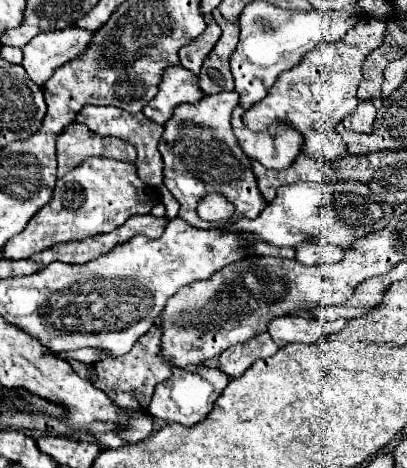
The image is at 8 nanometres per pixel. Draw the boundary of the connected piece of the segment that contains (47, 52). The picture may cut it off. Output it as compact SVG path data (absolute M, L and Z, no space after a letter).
M67 27L61 31L39 33L23 47L23 67L31 81L43 85L57 67L75 59L91 41L91 31Z

